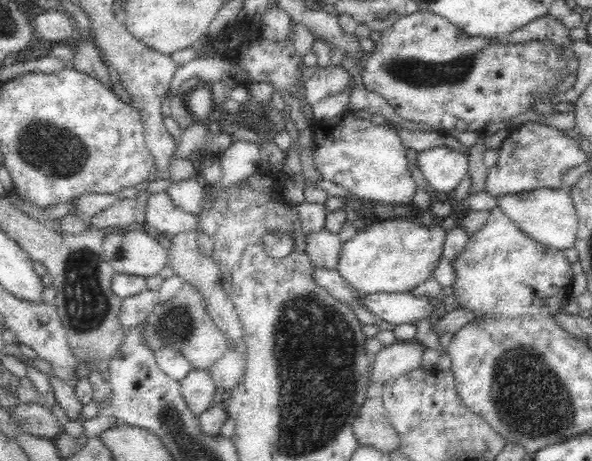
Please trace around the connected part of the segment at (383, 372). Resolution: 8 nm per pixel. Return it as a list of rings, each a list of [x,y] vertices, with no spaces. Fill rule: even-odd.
[[[396,344],[382,347],[371,361],[370,383],[382,385],[421,367],[425,346],[421,344]]]

